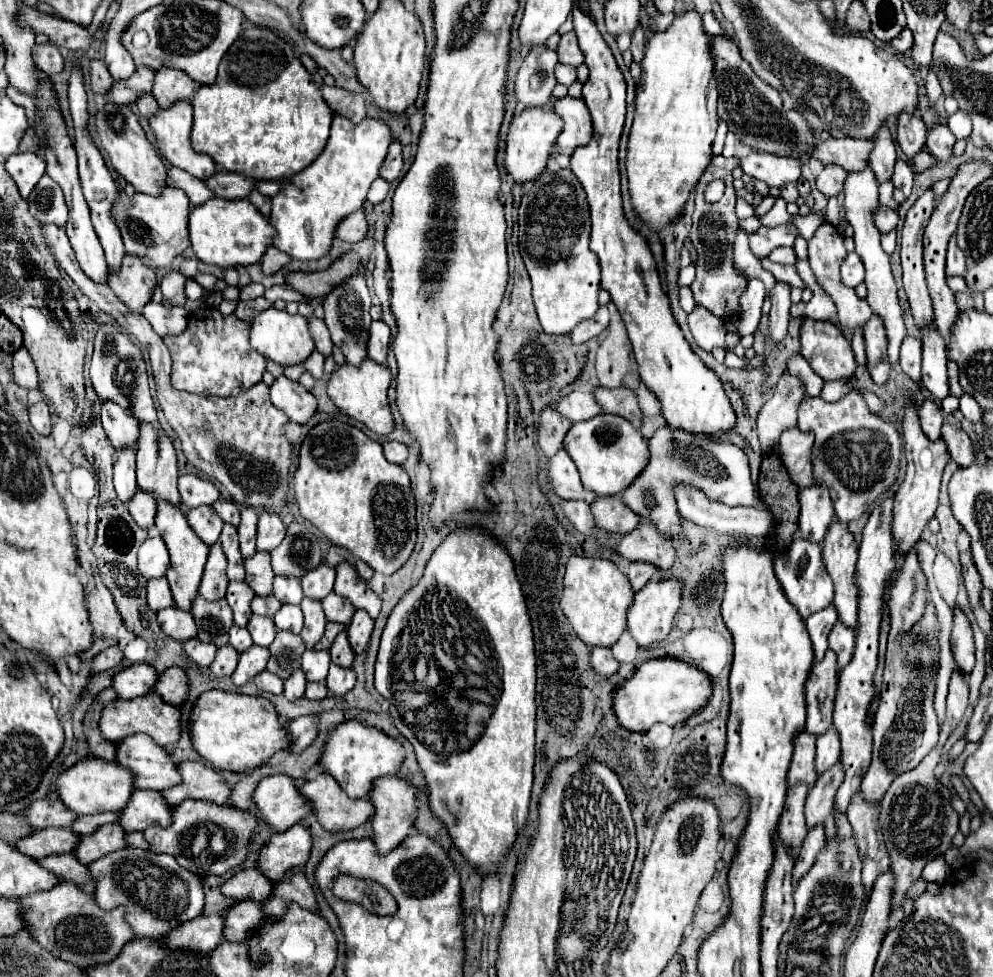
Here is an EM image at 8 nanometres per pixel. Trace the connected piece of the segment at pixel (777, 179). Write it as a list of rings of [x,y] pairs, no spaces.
[[[752,152],[740,160],[744,174],[766,182],[768,186],[796,184],[800,178],[800,160],[782,158],[766,152]]]

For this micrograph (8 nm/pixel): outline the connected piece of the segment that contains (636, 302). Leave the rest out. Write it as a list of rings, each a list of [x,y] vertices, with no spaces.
[[[578,4],[572,10],[574,30],[578,44],[584,52],[584,64],[590,70],[590,78],[584,84],[584,102],[592,114],[594,138],[588,146],[578,148],[572,154],[572,172],[584,186],[588,196],[592,232],[590,250],[598,256],[602,268],[602,288],[612,296],[618,308],[628,338],[632,342],[634,358],[638,362],[640,380],[658,398],[662,416],[674,430],[684,430],[696,436],[708,436],[718,440],[736,426],[736,414],[730,406],[730,398],[724,392],[718,376],[694,354],[686,342],[672,310],[666,292],[662,290],[656,262],[644,236],[640,236],[626,220],[620,194],[620,170],[618,170],[618,142],[626,116],[626,82],[618,64],[600,36],[592,16],[586,16]]]

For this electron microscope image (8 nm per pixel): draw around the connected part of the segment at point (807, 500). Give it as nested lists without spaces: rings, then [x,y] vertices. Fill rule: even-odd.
[[[812,484],[798,494],[800,500],[800,520],[798,528],[802,538],[810,542],[822,542],[826,536],[826,526],[834,518],[834,506],[824,484]]]

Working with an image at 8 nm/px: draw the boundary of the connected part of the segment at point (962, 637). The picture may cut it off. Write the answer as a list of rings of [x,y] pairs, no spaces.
[[[954,606],[954,628],[952,628],[950,644],[956,664],[968,676],[970,670],[974,668],[974,638],[972,638],[970,622],[958,606]]]

